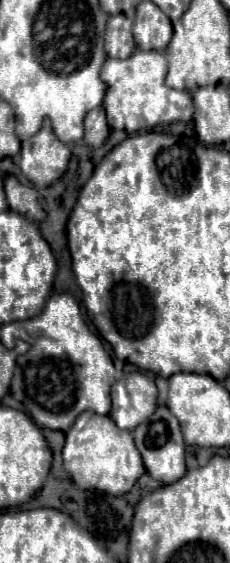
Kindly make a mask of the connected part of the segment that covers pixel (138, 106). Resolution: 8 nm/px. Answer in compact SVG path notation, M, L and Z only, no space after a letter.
M136 50L128 60L122 62L124 70L120 68L120 60L106 60L100 78L108 84L104 110L112 130L123 130L128 134L142 133L151 131L156 125L192 120L194 106L191 92L189 102L188 90L176 90L166 84L170 64L164 52L166 50Z

